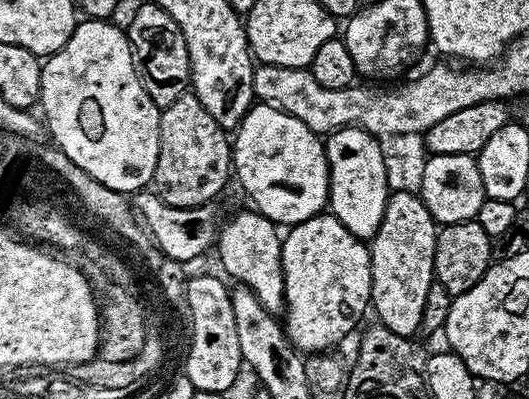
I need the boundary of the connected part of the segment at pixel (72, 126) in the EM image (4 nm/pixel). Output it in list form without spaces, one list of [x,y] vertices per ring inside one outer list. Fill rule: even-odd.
[[[91,18],[81,19],[77,23],[66,46],[43,61],[38,104],[44,107],[43,119],[47,131],[52,131],[51,139],[70,161],[102,186],[123,194],[135,194],[152,184],[152,175],[158,162],[161,109],[156,107],[150,94],[146,94],[140,75],[136,73],[136,60],[132,57],[127,31],[123,27],[115,28],[112,23],[111,19]]]

